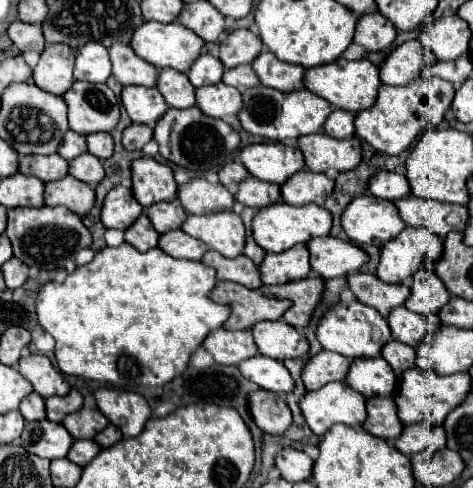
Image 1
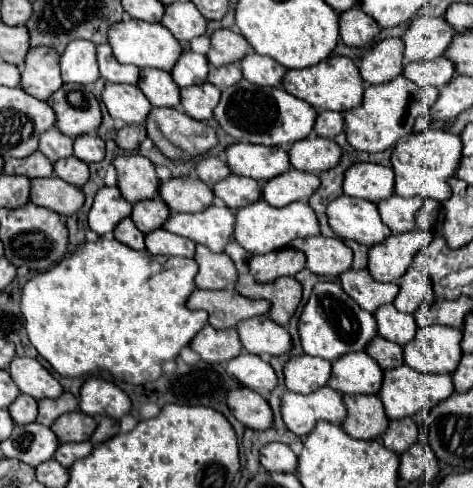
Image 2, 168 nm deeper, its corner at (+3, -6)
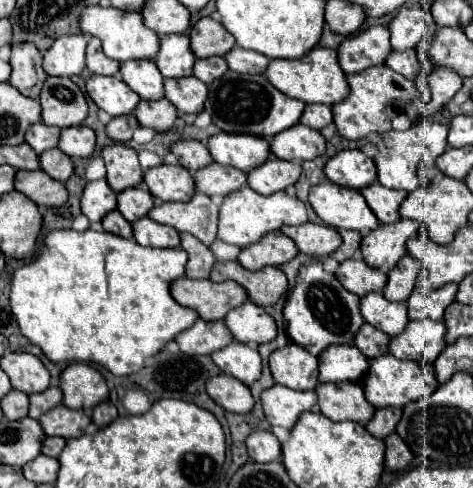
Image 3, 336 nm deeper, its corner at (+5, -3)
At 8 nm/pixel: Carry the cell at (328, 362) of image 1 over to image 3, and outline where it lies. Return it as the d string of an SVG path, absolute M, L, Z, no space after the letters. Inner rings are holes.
M294 343L270 355L270 371L274 383L296 391L312 391L318 385L318 359Z

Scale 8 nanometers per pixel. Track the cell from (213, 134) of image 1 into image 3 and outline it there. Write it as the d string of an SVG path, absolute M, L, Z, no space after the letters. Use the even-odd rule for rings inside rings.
M140 99L136 105L136 119L142 127L156 129L158 133L170 131L172 123L176 121L176 107L168 99L158 99L158 101L146 101Z

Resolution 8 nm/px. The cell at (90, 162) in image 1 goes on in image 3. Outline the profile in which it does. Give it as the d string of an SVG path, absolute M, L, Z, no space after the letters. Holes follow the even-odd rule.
M48 149L48 151L40 153L38 159L40 159L42 171L48 173L56 181L64 183L74 173L72 159L68 155L64 155L60 149Z

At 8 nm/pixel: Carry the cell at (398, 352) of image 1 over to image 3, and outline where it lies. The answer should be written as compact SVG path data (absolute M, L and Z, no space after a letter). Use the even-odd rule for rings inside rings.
M364 323L364 325L360 327L360 331L356 333L356 337L354 337L354 345L356 345L368 359L380 357L380 355L388 353L388 341L390 341L390 337L388 337L386 333L382 333L380 329L376 329L376 327L368 325L368 323Z

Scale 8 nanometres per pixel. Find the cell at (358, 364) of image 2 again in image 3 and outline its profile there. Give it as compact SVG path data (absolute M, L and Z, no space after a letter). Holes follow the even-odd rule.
M330 345L318 355L320 383L362 381L368 369L368 359L354 345Z

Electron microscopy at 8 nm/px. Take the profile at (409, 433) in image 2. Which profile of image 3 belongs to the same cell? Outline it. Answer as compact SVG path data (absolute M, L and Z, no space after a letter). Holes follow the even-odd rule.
M400 407L376 409L374 417L366 423L366 429L368 429L374 437L384 439L384 437L388 437L388 433L394 433L396 423L400 421L400 417L402 417L402 409L400 409Z

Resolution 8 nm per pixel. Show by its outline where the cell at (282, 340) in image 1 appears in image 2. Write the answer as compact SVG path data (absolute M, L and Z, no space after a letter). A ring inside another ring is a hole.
M256 316L238 324L238 334L246 352L270 358L282 356L292 350L292 338L284 326L274 324L268 316Z

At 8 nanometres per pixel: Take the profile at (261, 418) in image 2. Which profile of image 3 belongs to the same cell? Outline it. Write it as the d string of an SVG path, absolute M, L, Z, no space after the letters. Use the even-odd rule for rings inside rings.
M220 373L216 377L210 377L206 381L206 393L226 411L232 413L248 413L252 409L254 399L250 389L238 381L236 377L230 377L226 373Z

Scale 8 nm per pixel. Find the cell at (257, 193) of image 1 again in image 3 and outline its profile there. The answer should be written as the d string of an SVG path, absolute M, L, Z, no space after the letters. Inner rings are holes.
M210 163L194 173L196 189L210 197L224 197L232 193L232 189L240 189L246 185L246 173L240 169L224 167L218 163Z

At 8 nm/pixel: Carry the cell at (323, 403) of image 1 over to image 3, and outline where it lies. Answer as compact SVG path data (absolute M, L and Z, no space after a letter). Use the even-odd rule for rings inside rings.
M272 385L270 389L264 389L260 399L266 421L284 429L290 429L292 423L296 423L296 417L300 417L300 413L316 409L314 391L294 391L282 385Z

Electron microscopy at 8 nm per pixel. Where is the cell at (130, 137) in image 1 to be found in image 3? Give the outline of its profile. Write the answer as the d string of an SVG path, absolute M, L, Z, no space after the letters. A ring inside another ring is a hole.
M134 113L122 115L122 117L112 117L112 121L106 125L106 135L118 143L126 143L132 139L132 133L138 129L138 121Z

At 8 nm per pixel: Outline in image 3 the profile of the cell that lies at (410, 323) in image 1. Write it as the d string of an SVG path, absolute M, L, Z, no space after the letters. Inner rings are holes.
M366 293L360 297L360 313L366 323L384 331L386 335L398 335L408 323L406 303L392 303L382 293Z

